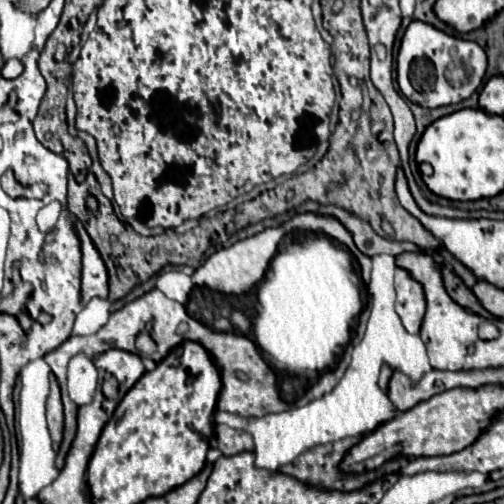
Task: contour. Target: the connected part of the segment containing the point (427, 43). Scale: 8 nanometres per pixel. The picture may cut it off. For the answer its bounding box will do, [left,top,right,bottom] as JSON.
[398,20,486,108]

